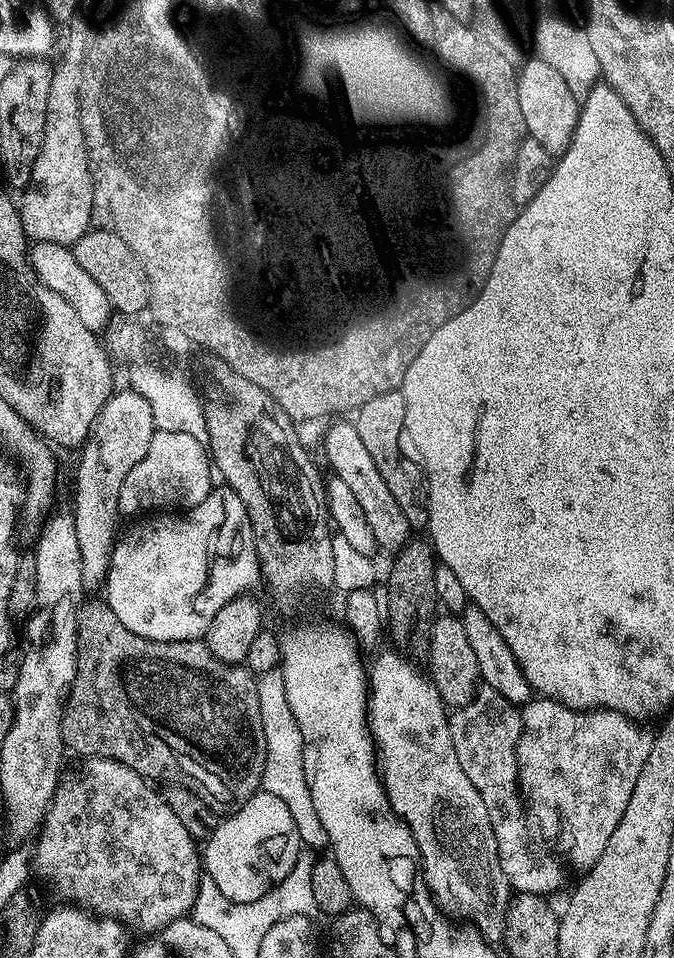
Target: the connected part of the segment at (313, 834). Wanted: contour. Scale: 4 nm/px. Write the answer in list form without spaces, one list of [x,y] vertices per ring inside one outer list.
[[[278,670],[259,673],[258,710],[262,714],[262,734],[266,738],[266,762],[262,774],[263,791],[274,794],[274,798],[282,798],[294,817],[294,826],[298,826],[300,843],[313,850],[329,847],[326,829],[318,822],[318,813],[314,810],[314,798],[310,798],[310,786],[306,782],[304,765],[306,763],[306,745],[298,730],[298,722],[294,714],[290,714],[290,706],[286,702],[286,688],[282,682],[282,674]]]

